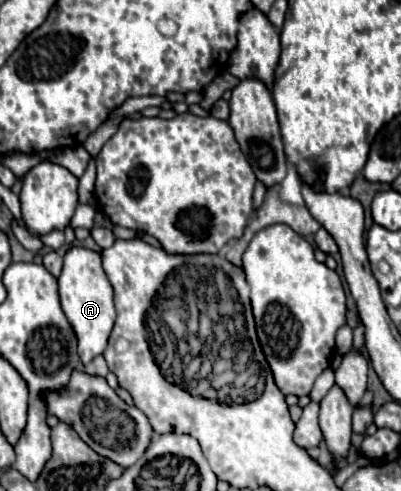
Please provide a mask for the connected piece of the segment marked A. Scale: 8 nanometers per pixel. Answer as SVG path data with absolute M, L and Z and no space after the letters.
M72 245L64 253L64 267L58 277L58 287L62 309L78 337L78 355L82 363L88 363L96 355L102 355L102 351L106 349L106 341L116 317L112 303L112 285L102 269L100 253L82 245Z

